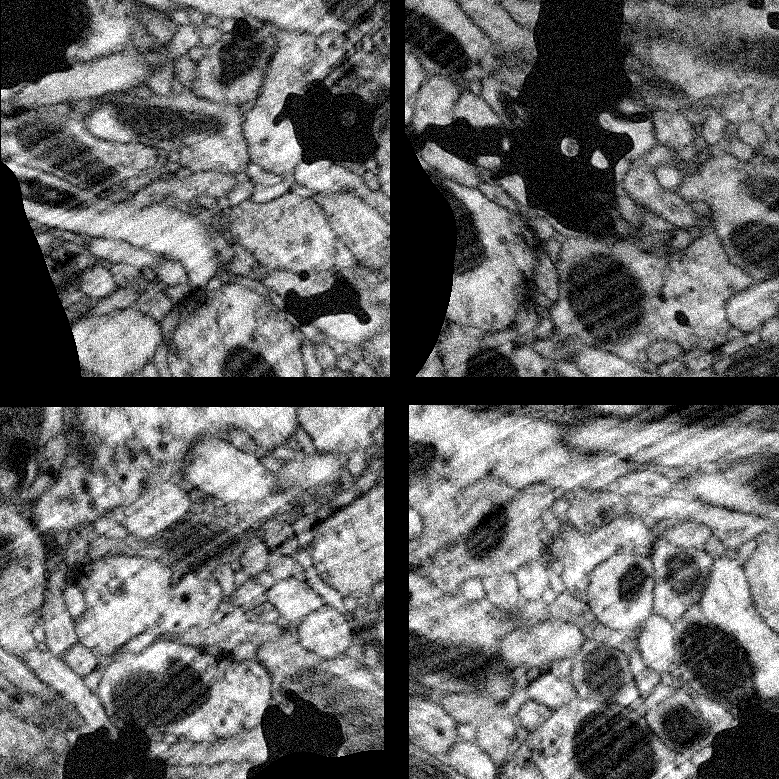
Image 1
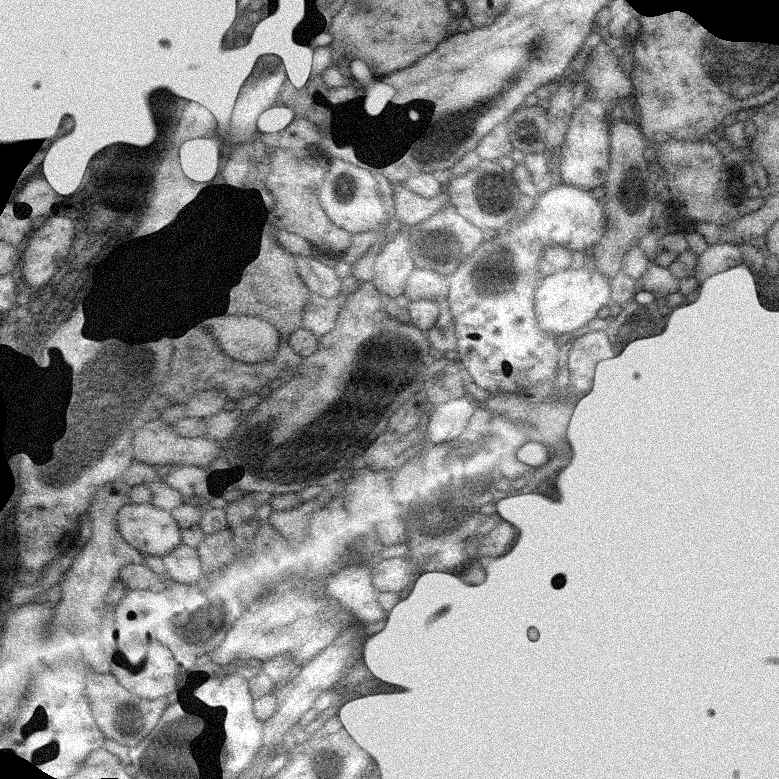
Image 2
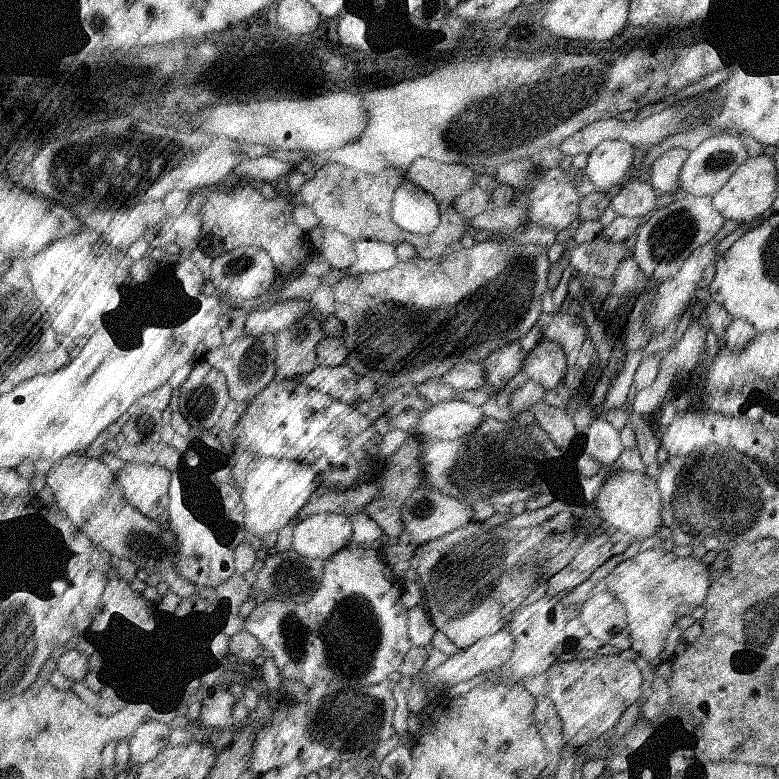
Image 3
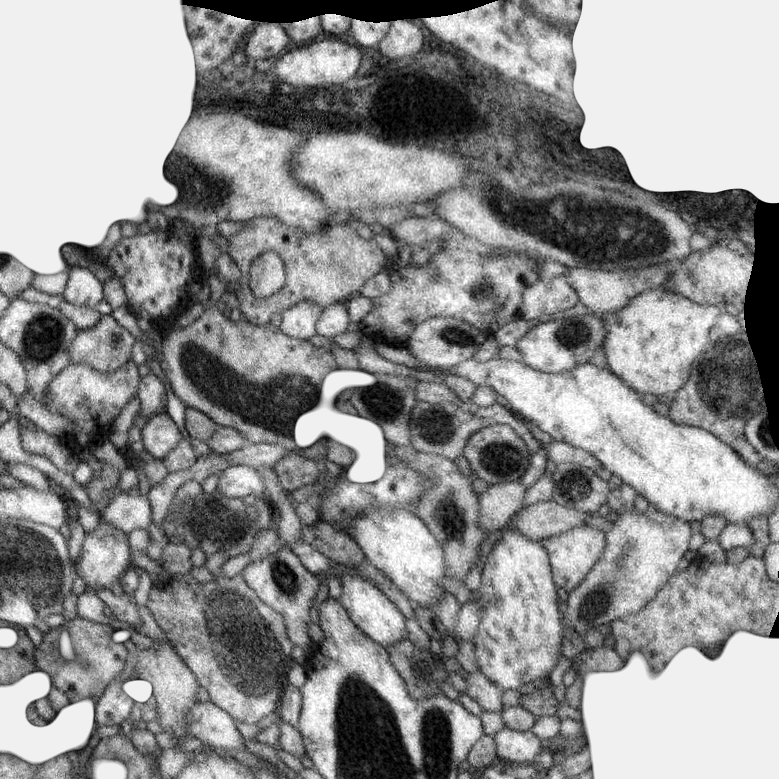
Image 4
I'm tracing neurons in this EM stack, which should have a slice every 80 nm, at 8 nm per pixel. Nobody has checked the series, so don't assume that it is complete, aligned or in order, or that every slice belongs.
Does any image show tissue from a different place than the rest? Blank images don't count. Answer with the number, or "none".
none

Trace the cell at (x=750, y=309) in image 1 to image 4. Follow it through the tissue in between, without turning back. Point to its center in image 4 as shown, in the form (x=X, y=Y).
(x=161, y=434)

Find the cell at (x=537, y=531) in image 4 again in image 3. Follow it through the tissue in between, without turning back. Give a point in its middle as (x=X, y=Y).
(x=163, y=455)

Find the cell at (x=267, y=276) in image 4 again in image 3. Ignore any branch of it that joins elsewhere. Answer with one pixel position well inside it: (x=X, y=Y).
(x=413, y=210)

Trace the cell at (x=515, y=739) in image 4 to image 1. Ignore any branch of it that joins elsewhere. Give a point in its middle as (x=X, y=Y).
(x=291, y=596)

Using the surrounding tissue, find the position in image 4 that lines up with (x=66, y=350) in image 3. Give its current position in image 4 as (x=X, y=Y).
(x=674, y=404)

